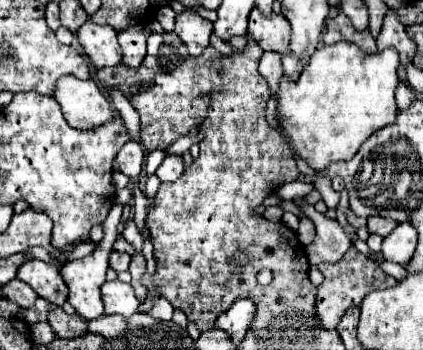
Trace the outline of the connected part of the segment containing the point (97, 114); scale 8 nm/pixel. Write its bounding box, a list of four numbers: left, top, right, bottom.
[54,76,114,130]

